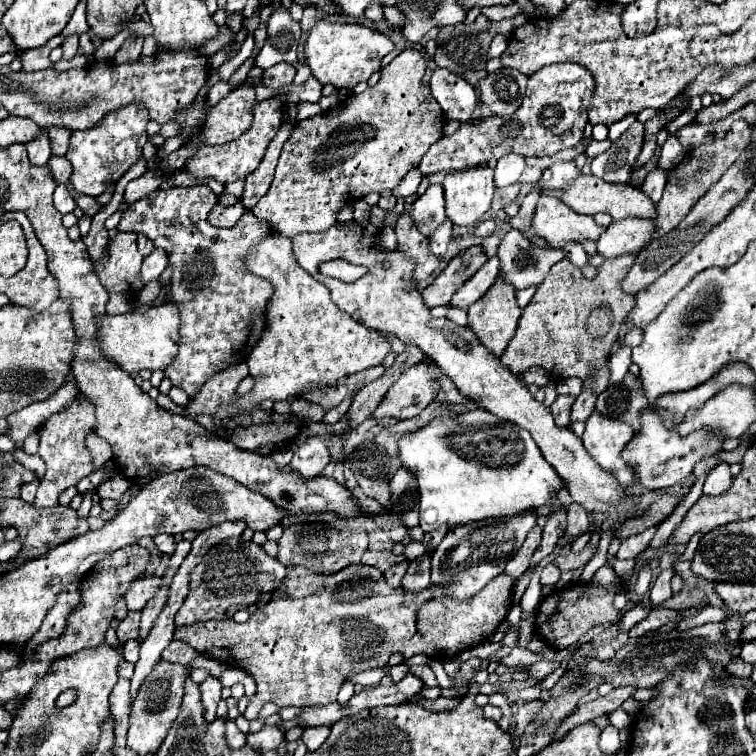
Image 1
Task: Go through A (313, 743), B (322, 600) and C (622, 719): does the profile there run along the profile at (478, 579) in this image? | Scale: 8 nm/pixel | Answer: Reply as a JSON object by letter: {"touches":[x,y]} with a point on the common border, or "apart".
{"A":"apart","B":{"touches":[468,598]},"C":"apart"}

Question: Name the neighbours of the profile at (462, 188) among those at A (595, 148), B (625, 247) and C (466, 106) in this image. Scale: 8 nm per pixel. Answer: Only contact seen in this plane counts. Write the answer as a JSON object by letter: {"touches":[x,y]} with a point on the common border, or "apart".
{"A":"apart","B":"apart","C":"apart"}

